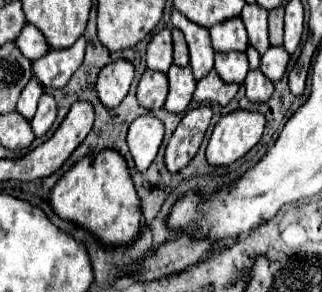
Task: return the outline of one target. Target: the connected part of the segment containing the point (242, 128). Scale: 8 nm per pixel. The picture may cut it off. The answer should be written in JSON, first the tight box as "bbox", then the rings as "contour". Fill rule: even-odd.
{"bbox":[205,110,265,166],"contour":[[[235,110],[215,124],[205,158],[211,166],[229,166],[245,156],[263,136],[265,116],[249,110]]]}

